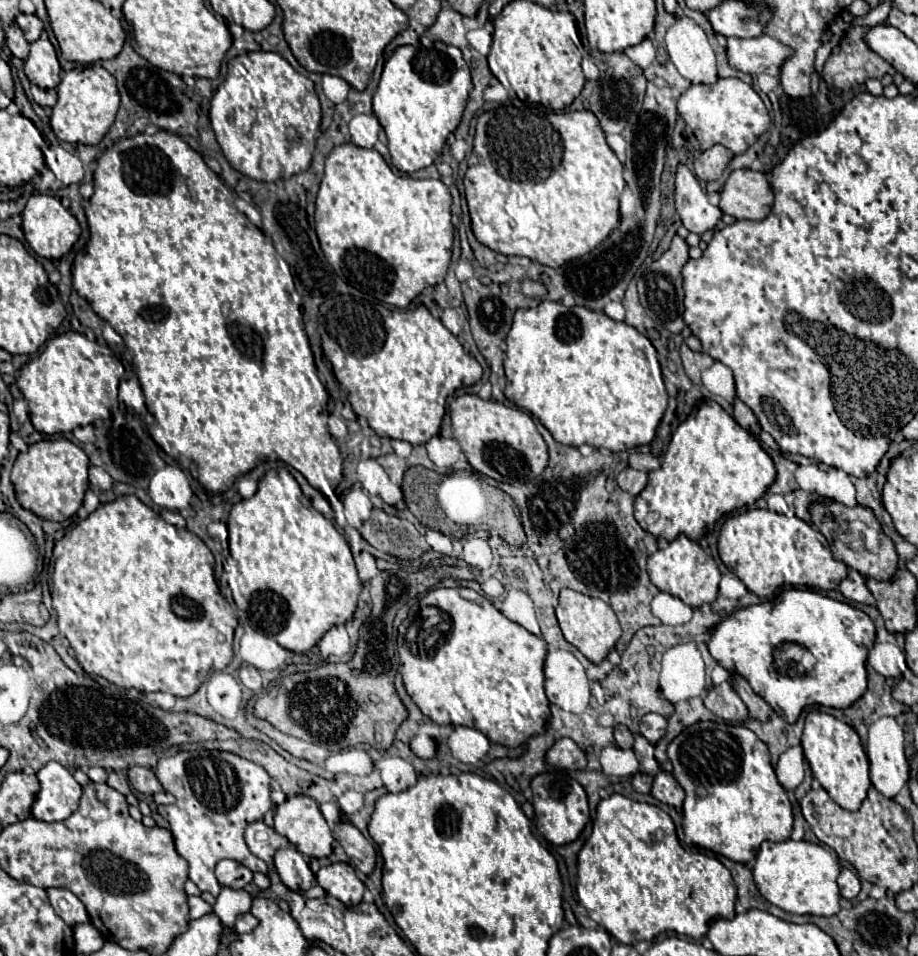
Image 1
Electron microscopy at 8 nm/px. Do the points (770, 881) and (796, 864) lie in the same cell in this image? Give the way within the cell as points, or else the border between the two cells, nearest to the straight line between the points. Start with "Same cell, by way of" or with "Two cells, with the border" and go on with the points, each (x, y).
Same cell, by way of (783, 877)

